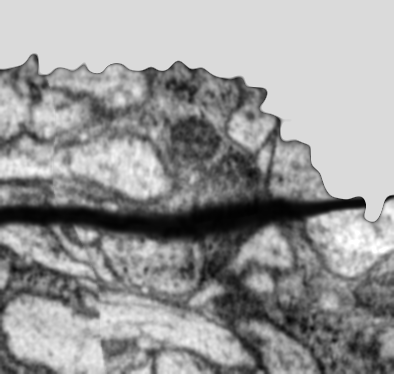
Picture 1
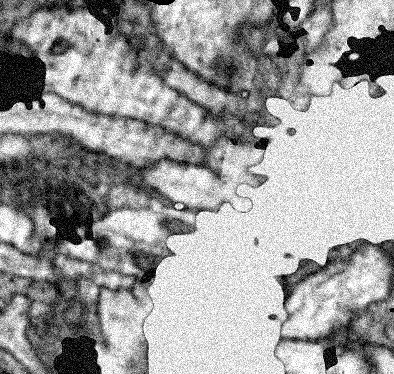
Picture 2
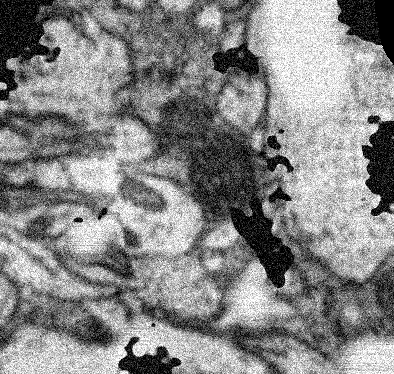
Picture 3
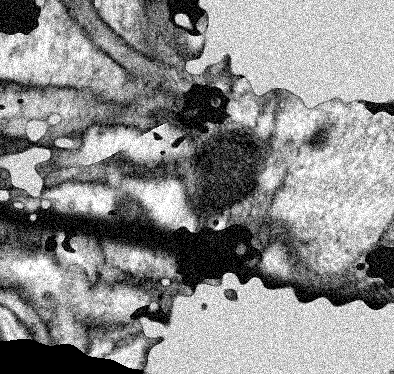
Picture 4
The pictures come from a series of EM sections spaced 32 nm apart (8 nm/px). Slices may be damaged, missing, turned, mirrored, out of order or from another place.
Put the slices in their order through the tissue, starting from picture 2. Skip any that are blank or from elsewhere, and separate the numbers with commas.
2, 4, 1, 3

